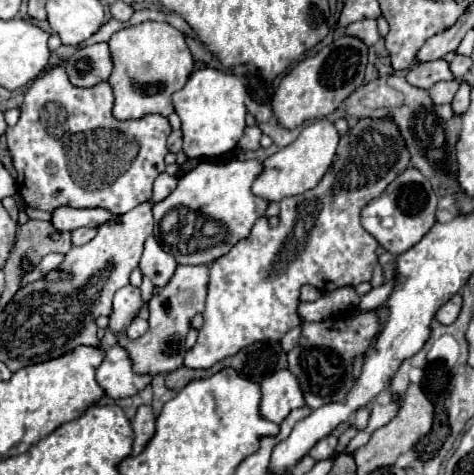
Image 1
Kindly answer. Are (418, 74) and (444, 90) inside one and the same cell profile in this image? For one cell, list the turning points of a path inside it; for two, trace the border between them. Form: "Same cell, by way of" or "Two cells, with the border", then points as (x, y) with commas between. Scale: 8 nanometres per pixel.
Two cells, with the border (428, 90), (439, 81), (456, 80)

